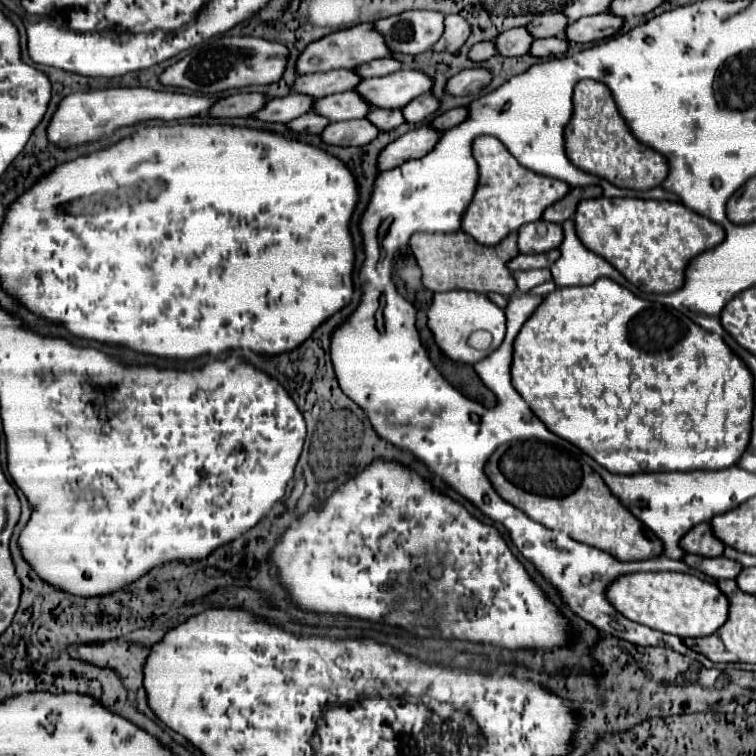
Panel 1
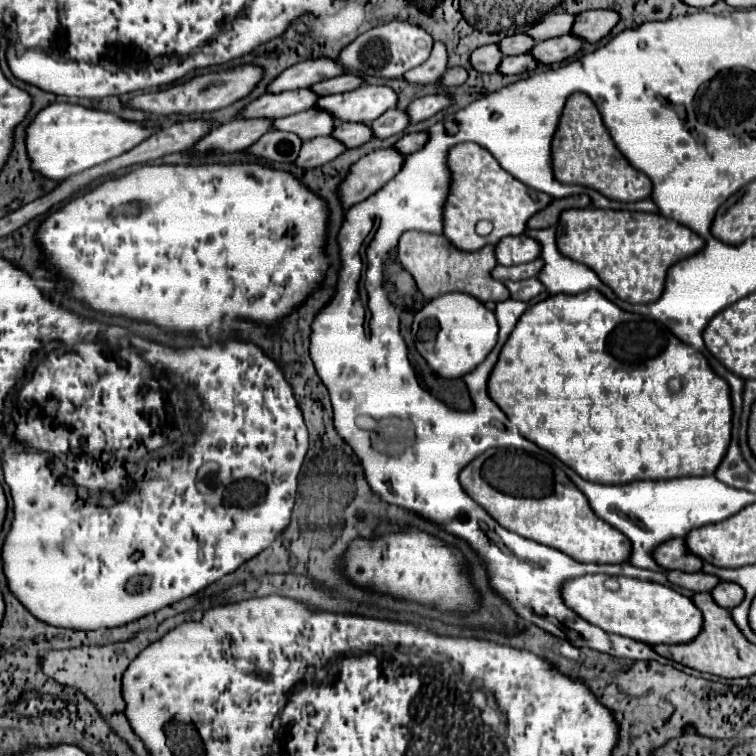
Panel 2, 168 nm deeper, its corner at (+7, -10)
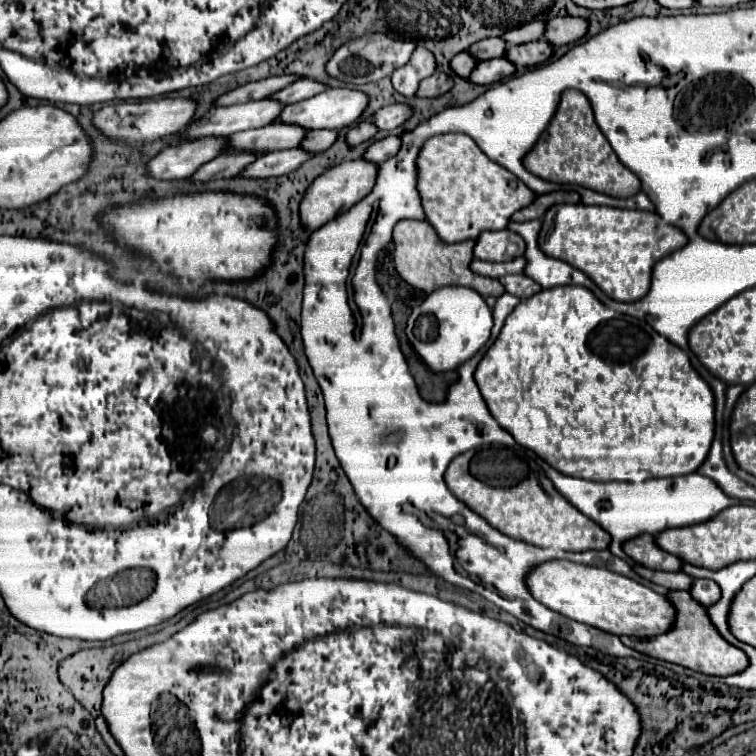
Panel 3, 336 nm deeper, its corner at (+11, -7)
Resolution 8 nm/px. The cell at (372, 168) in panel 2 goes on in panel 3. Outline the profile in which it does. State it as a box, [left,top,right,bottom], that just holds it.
[300,159,378,231]

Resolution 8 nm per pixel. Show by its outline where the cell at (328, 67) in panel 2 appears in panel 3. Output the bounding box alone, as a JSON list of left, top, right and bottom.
[216,77,302,105]

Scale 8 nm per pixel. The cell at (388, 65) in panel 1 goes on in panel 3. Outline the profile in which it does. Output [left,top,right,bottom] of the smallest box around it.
[272,79,328,105]

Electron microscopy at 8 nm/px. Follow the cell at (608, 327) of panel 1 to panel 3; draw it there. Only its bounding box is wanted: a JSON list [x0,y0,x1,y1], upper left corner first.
[476,285,714,481]

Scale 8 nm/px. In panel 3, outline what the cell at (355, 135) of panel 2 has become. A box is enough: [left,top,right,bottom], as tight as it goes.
[302,129,338,153]

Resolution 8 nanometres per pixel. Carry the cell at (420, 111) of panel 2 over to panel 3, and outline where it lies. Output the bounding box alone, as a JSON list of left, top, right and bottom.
[372,103,412,129]

